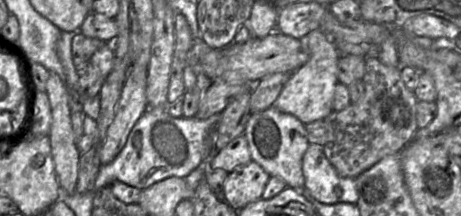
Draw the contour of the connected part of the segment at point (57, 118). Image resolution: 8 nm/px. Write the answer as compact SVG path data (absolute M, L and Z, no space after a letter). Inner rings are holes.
M50 72L46 83L52 112L50 145L58 182L63 192L76 191L81 153L73 133L69 93L65 82Z

